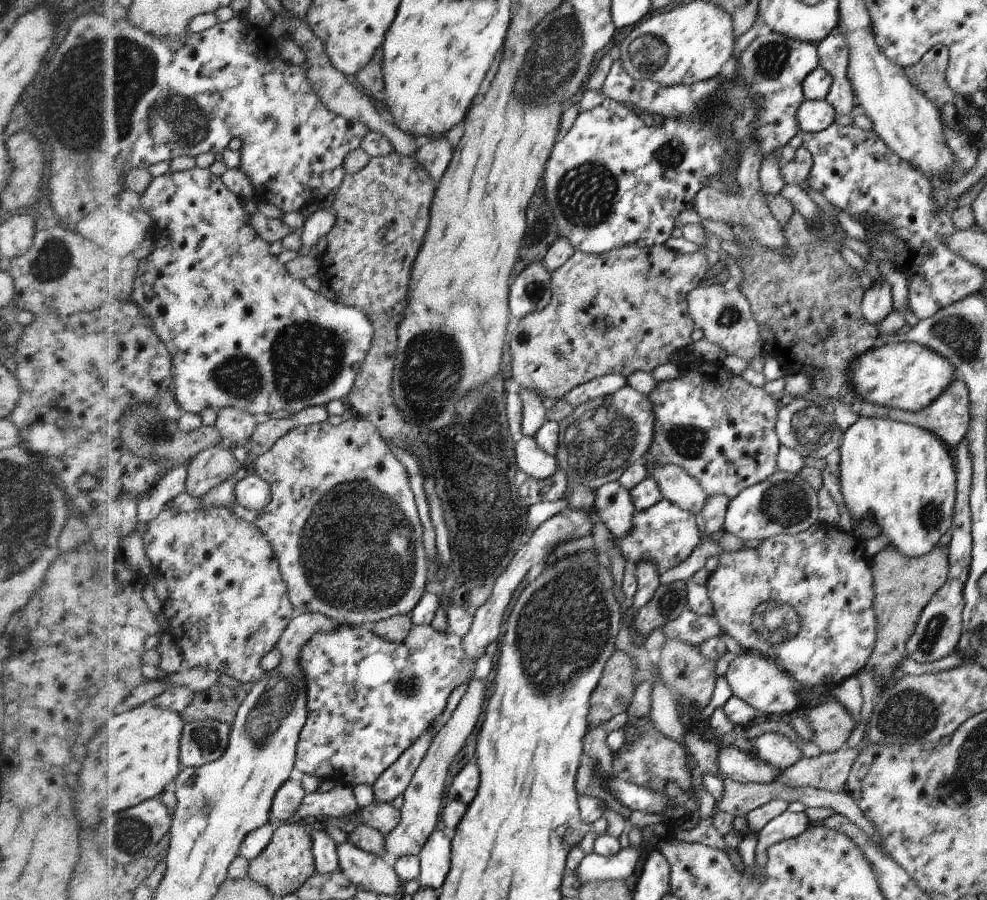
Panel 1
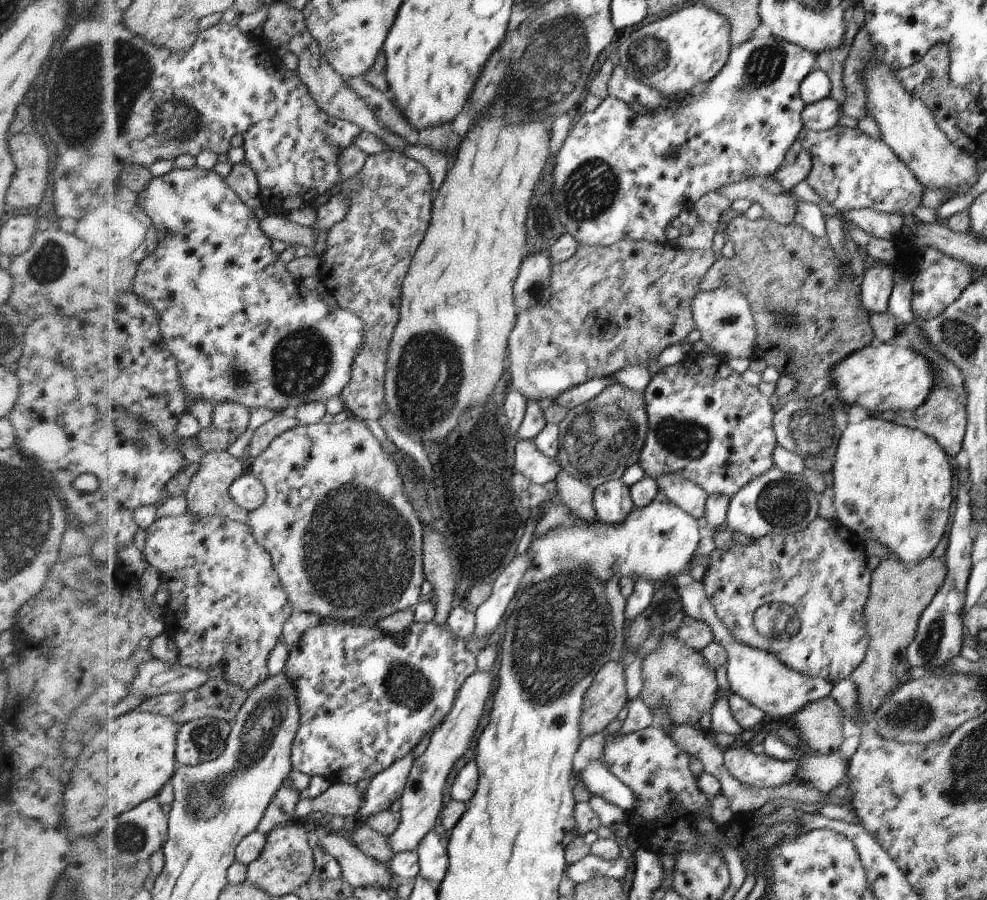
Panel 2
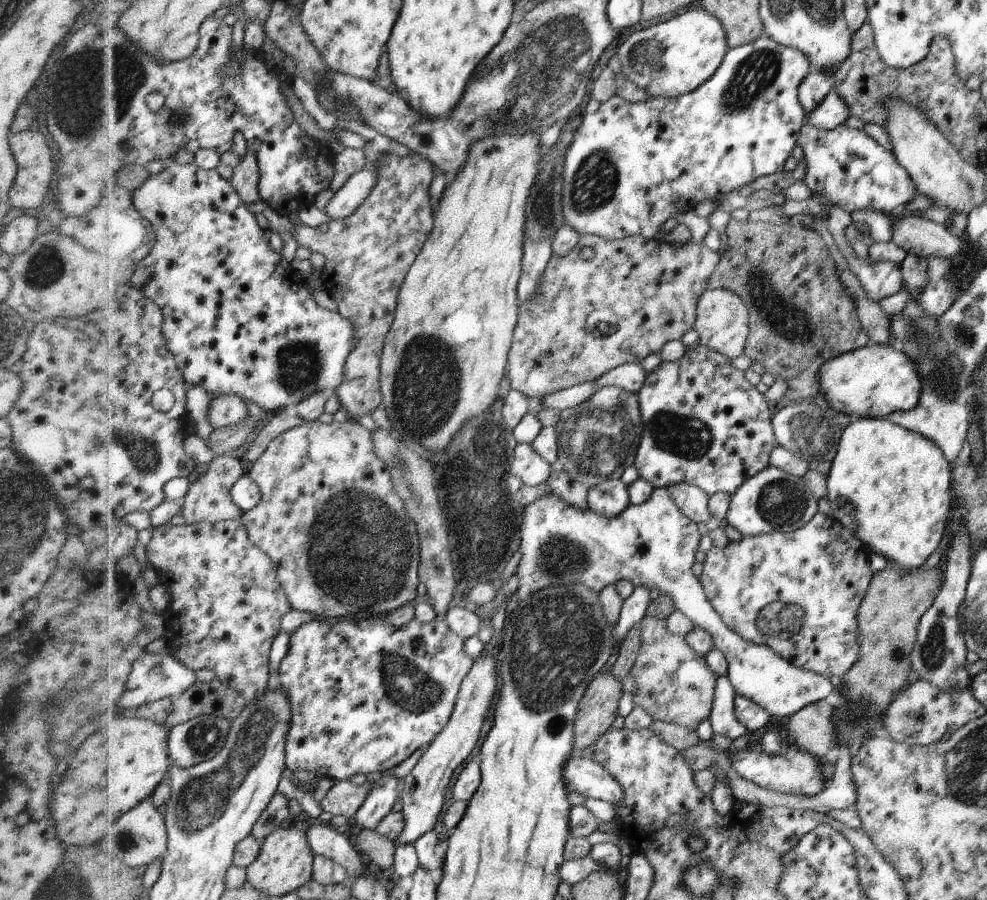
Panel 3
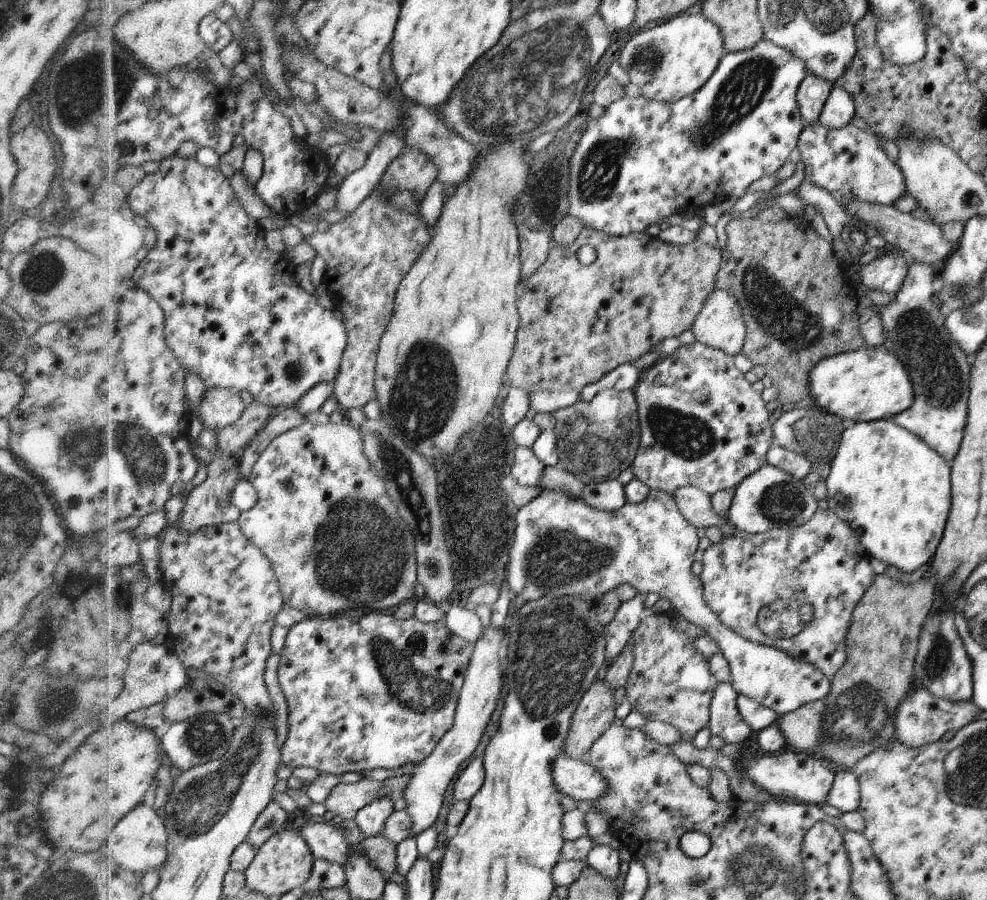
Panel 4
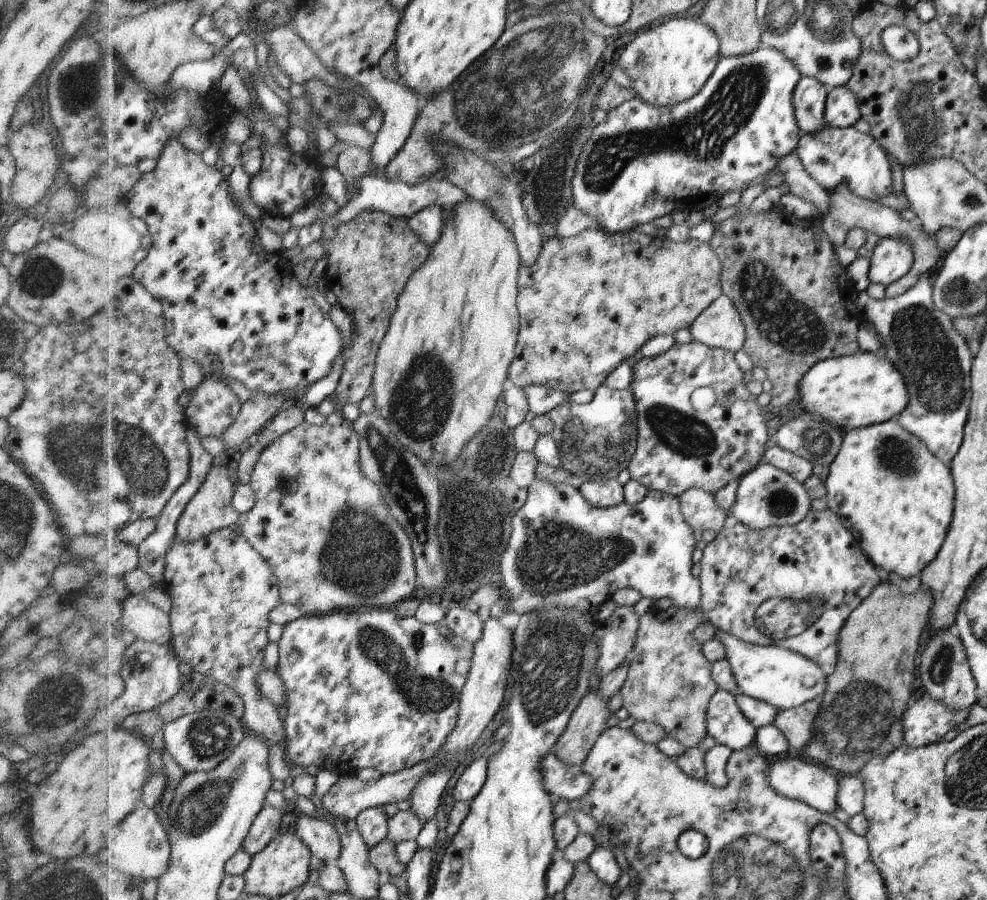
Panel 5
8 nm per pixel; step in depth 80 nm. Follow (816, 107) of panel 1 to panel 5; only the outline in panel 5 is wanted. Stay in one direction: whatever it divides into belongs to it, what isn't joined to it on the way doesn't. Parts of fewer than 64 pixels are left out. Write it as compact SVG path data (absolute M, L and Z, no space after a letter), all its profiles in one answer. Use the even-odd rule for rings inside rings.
M847 86L830 90L826 102L826 121L828 127L851 127L862 118L859 97Z

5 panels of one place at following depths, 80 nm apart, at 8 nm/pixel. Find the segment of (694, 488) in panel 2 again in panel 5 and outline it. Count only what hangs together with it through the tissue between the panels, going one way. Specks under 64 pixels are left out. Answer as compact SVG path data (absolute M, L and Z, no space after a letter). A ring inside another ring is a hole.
M690 489L678 498L683 505L683 517L696 532L714 530L717 533L728 522L727 511L718 506L715 495L711 492Z

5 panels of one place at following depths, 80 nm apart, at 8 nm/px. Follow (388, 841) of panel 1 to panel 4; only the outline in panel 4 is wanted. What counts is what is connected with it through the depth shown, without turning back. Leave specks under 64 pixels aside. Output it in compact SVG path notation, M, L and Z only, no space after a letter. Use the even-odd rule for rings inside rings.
M492 624L483 629L483 635L474 643L476 658L472 658L472 670L468 670L468 686L463 686L464 698L460 698L460 714L455 714L456 730L452 730L448 738L441 739L430 757L414 766L411 782L403 794L407 804L405 809L413 822L411 836L416 836L434 825L444 802L446 788L458 774L462 762L466 762L466 758L470 758L472 752L478 748L480 738L490 722L490 716L496 710L498 698L502 694L502 664L500 664L502 640L504 630L498 630Z

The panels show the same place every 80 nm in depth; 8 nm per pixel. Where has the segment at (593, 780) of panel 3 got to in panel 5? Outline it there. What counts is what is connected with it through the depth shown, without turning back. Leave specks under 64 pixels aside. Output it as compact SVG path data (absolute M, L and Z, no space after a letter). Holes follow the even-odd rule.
M552 752L548 753L542 760L542 776L544 778L544 786L546 786L549 794L554 794L554 796L567 801L578 800L592 786L592 779L581 771L581 767L563 765Z

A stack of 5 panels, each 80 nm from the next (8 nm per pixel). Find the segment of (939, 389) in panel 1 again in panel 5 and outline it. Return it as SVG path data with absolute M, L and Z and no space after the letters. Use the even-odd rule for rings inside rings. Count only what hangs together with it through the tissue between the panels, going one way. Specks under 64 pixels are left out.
M860 350L853 355L829 358L812 365L799 380L798 401L806 413L846 431L898 418L907 408L909 396L902 373L883 352L875 354Z

